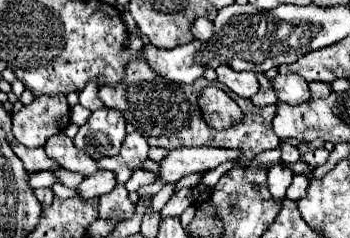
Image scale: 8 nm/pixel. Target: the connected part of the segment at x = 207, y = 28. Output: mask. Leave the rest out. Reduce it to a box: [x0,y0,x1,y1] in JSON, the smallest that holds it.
[191,17,213,41]

